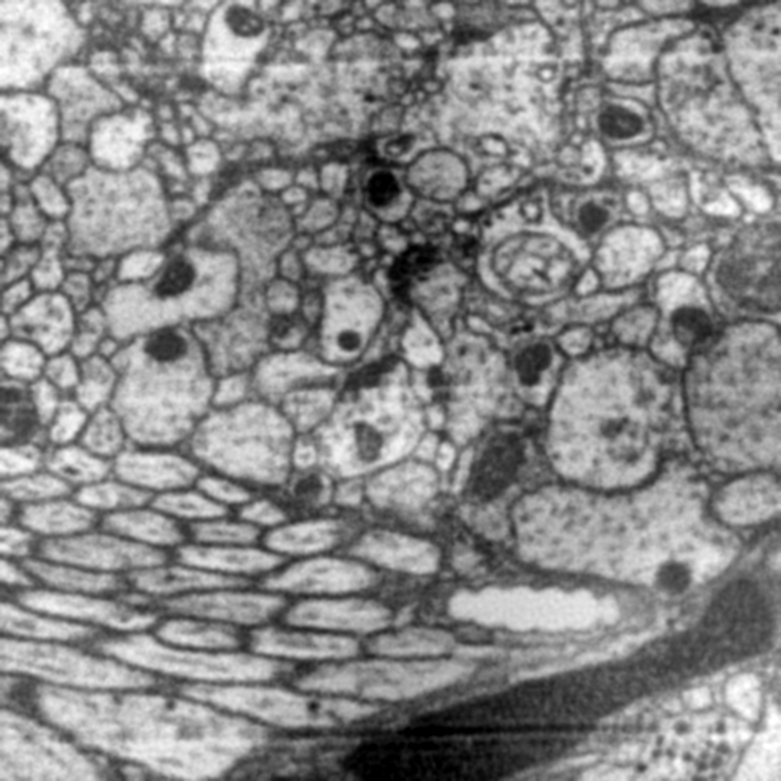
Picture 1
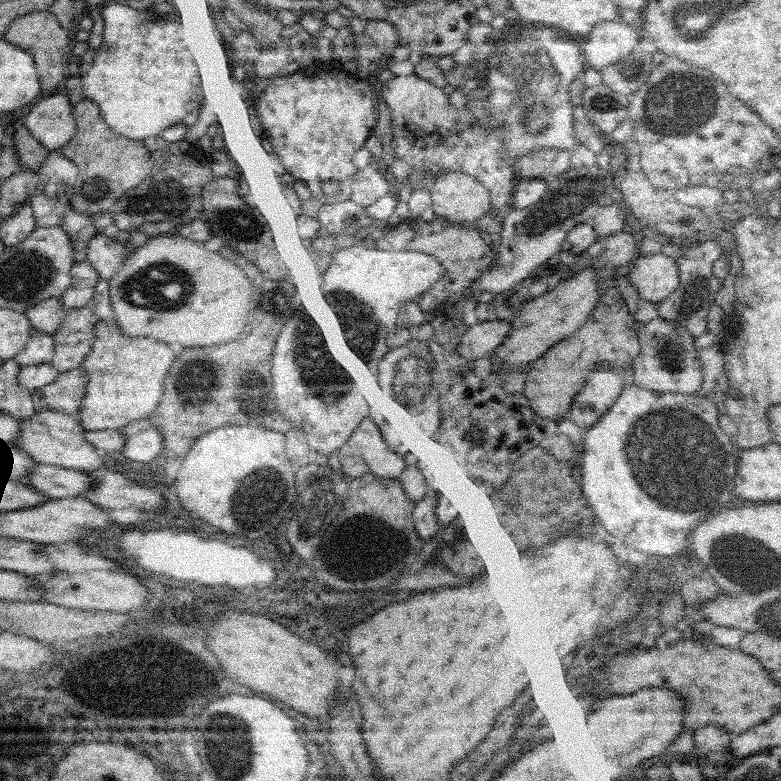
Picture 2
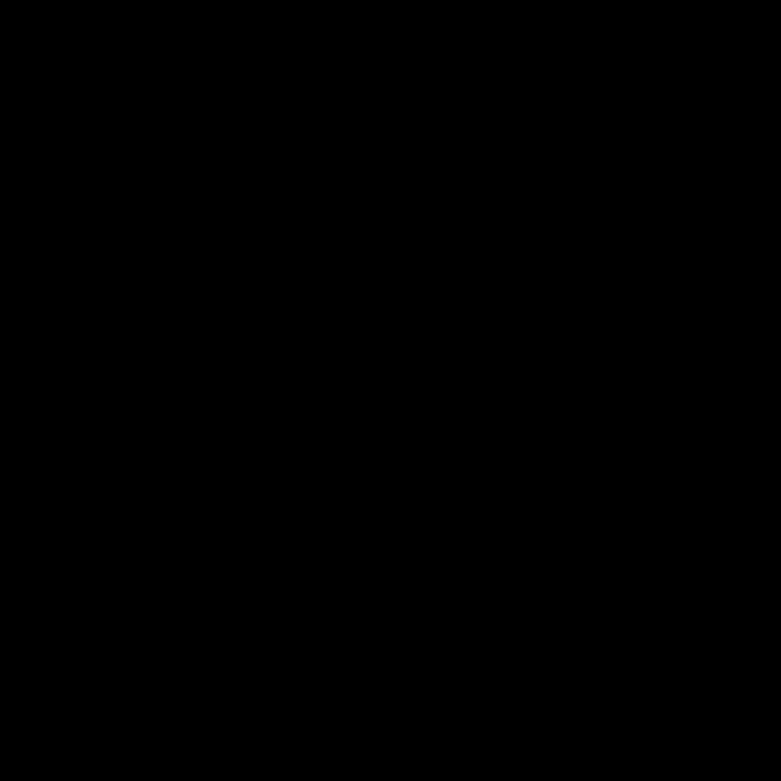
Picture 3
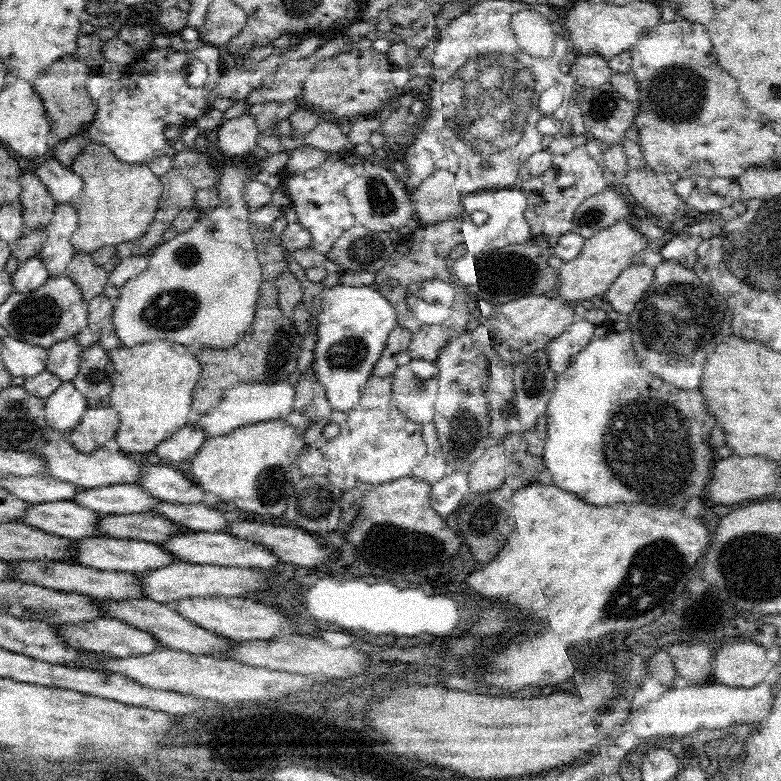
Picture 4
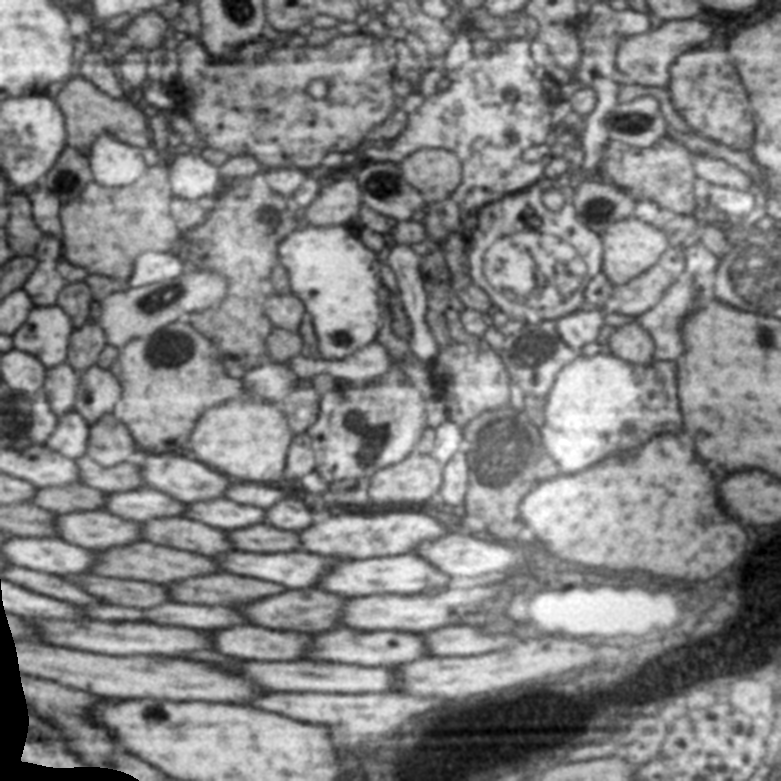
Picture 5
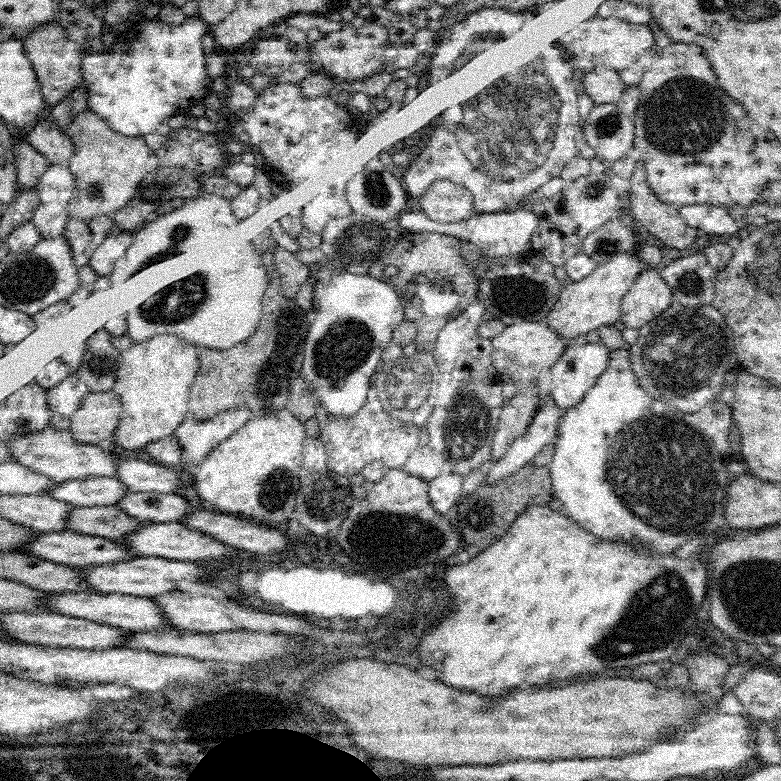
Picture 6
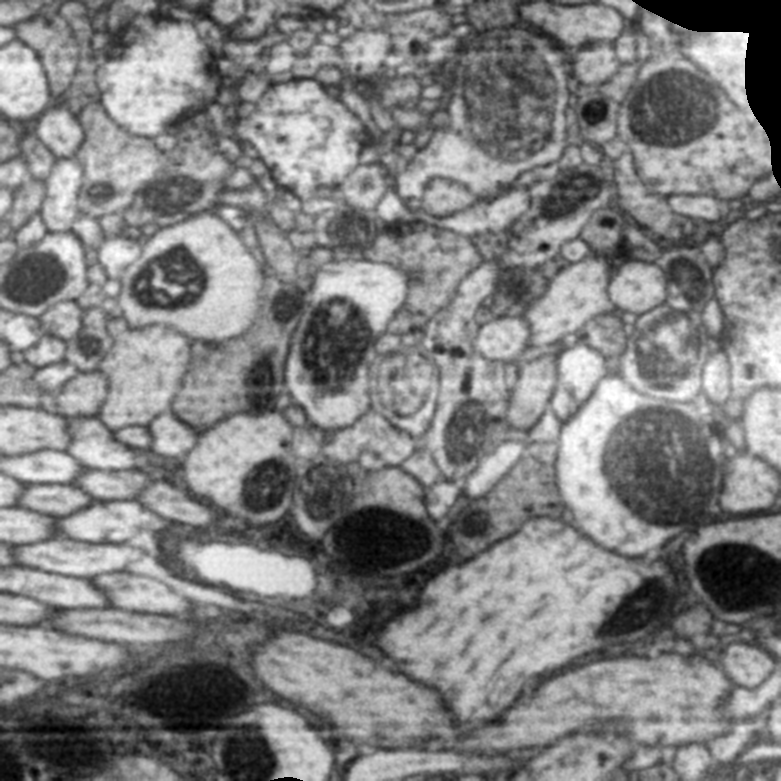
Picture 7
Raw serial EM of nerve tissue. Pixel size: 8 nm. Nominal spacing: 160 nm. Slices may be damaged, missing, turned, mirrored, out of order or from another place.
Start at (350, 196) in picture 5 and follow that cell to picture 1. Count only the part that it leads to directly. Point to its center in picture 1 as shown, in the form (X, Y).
(323, 213)

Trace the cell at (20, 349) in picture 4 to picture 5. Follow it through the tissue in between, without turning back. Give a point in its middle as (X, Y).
(21, 371)

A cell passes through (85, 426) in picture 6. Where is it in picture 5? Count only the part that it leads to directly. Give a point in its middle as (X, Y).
(110, 443)

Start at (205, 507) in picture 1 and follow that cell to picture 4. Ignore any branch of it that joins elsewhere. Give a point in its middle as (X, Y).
(127, 498)

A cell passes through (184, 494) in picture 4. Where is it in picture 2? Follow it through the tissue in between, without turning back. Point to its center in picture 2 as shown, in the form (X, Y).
(54, 439)

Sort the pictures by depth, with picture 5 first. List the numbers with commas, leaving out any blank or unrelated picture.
5, 1, 4, 6, 7, 2

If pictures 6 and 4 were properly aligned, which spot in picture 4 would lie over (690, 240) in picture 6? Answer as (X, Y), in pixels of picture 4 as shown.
(680, 217)

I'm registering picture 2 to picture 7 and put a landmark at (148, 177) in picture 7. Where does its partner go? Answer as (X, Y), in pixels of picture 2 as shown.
(135, 184)

